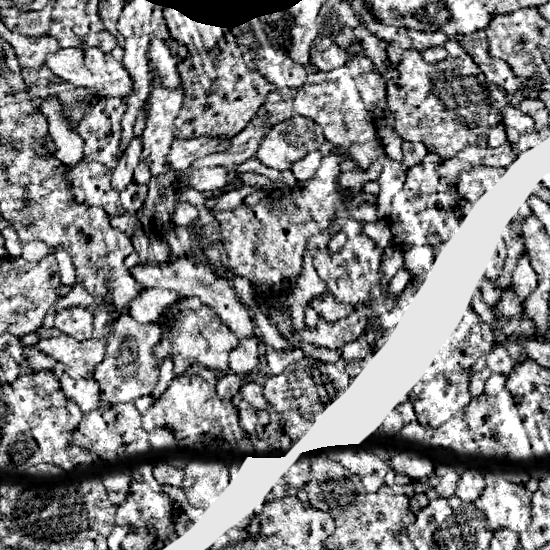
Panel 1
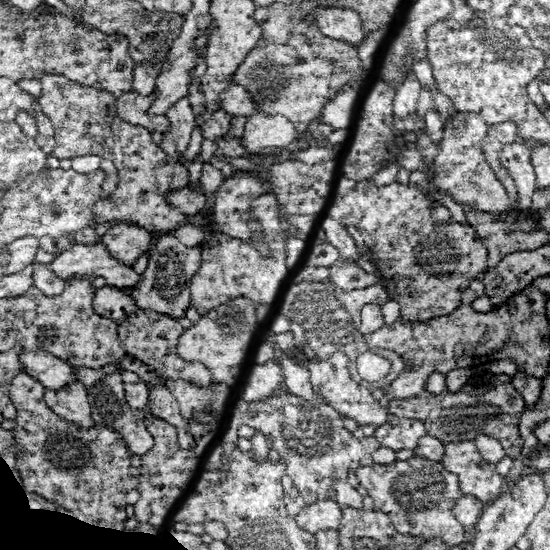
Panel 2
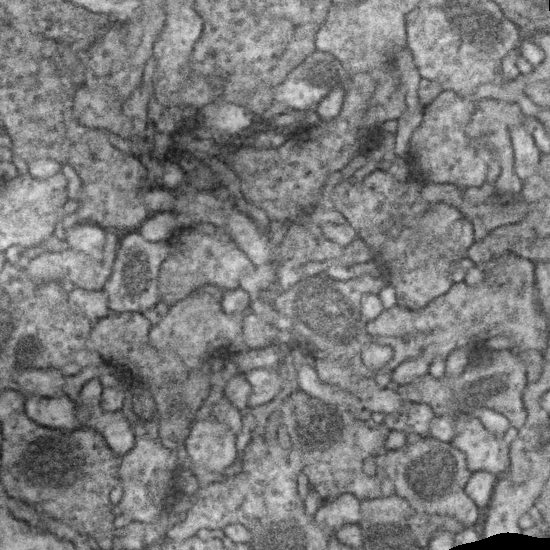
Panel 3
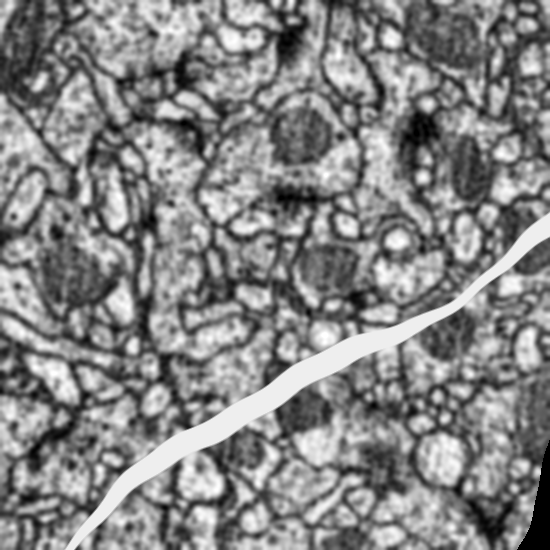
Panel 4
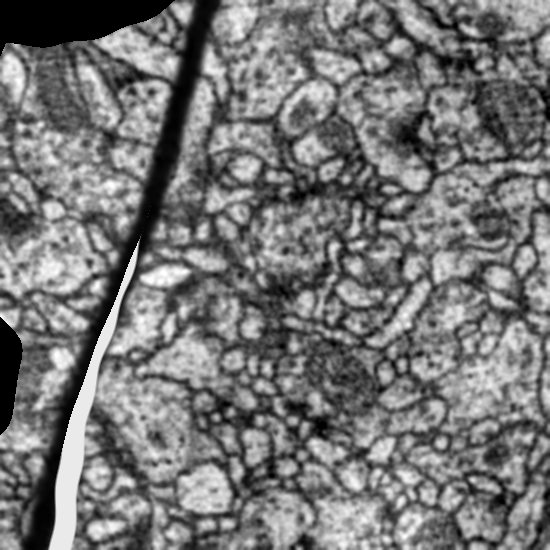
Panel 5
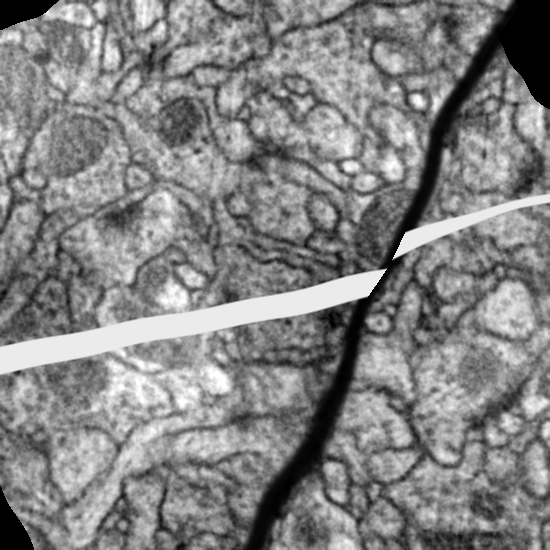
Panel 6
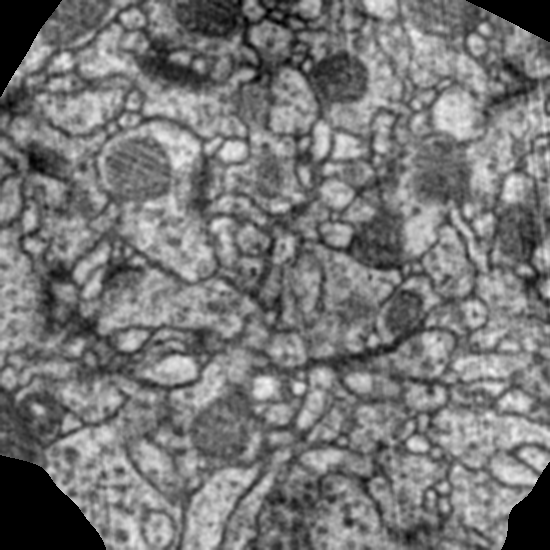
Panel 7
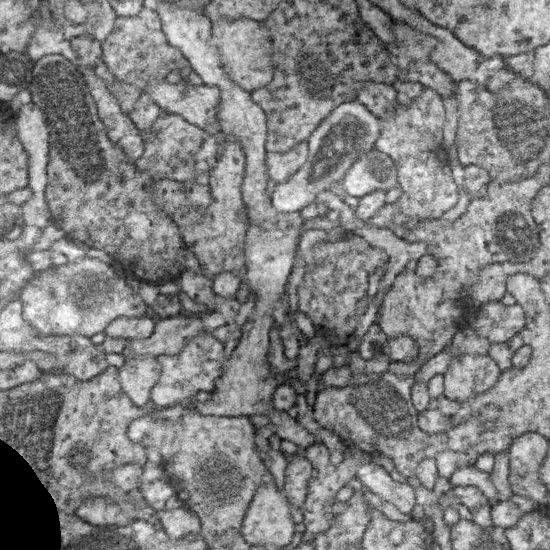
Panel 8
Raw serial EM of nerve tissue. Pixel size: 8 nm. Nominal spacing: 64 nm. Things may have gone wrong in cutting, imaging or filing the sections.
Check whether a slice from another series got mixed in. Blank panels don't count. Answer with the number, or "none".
none

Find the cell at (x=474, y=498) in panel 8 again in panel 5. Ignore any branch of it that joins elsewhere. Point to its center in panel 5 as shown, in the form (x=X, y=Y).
(x=409, y=476)

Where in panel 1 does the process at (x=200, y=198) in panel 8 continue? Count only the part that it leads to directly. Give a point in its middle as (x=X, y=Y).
(x=132, y=198)

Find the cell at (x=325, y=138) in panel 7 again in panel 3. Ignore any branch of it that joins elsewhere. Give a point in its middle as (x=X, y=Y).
(x=308, y=382)

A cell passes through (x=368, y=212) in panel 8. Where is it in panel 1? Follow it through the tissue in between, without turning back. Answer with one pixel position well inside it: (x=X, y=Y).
(x=306, y=168)

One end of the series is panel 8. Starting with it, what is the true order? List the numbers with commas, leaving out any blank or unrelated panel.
8, 6, 5, 1, 3, 2, 4, 7

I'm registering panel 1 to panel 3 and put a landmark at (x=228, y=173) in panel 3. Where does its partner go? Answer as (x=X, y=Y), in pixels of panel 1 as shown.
(x=205, y=237)

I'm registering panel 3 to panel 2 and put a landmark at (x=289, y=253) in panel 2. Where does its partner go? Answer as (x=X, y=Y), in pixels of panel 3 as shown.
(x=250, y=239)

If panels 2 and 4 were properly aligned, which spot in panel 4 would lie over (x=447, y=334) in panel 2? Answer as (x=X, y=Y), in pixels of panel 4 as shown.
(x=382, y=156)

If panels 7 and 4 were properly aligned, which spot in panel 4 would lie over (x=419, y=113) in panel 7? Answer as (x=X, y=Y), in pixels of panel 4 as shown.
(x=437, y=422)

